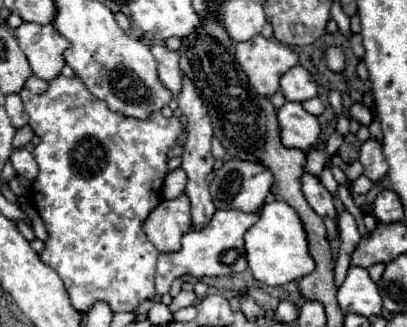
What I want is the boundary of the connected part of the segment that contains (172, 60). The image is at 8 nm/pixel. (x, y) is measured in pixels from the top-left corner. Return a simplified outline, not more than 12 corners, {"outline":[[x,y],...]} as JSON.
{"outline":[[164,45],[150,47],[158,61],[160,83],[174,97],[182,91],[178,53]]}

